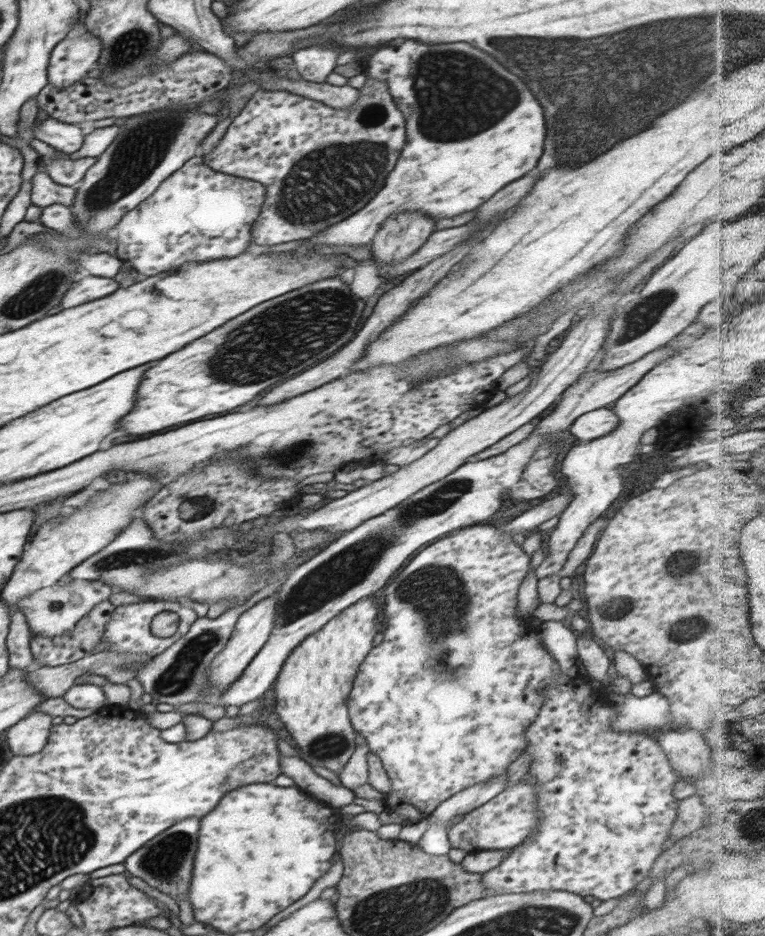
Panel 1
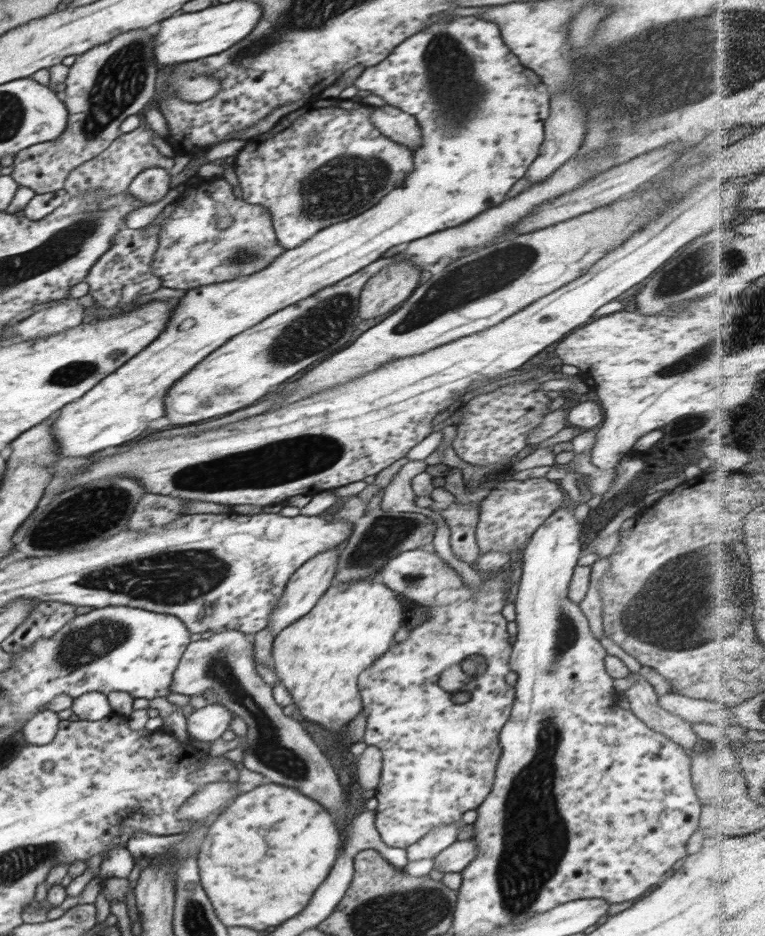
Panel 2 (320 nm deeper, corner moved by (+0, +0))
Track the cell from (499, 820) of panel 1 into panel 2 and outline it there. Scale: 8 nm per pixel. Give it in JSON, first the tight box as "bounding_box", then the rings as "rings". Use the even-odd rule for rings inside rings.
{"bounding_box":[435,838,477,873],"rings":[[[475,838],[456,841],[435,856],[435,869],[444,873],[462,873],[466,865],[477,855]]]}

